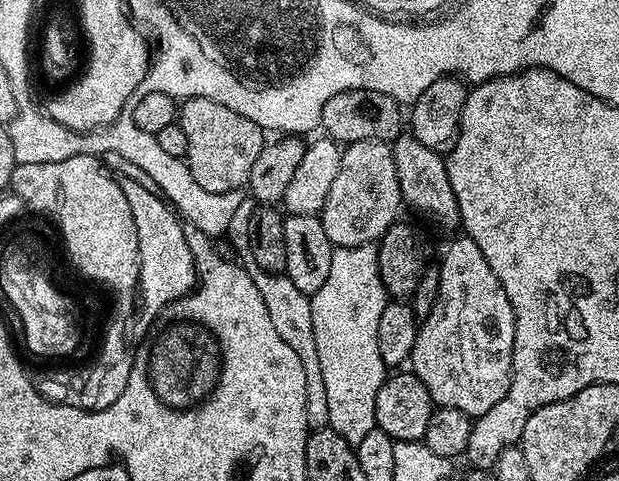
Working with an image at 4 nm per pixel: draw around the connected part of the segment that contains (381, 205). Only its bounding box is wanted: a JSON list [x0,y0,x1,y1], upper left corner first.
[319,139,403,248]

